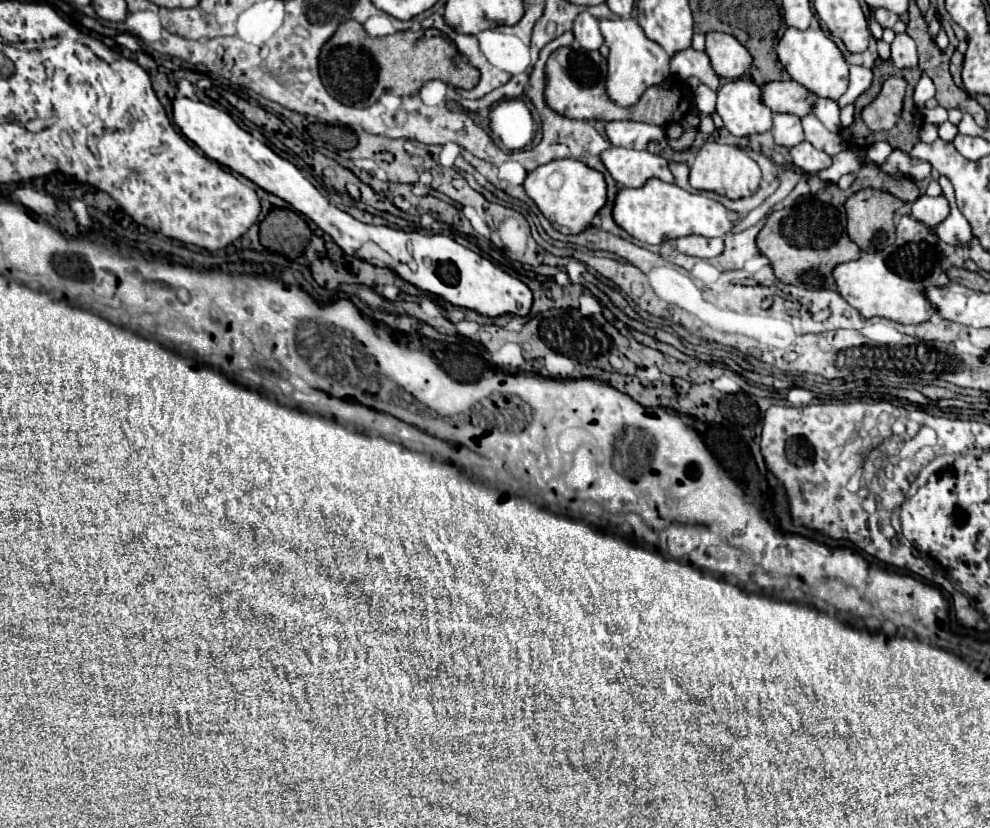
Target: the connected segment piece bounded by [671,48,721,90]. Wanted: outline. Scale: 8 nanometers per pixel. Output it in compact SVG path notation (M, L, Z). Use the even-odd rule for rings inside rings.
M693 48L683 50L671 58L671 72L675 76L681 76L681 80L695 76L701 80L701 84L709 86L711 90L717 90L721 86L721 78L717 76L717 72L713 72L713 66L709 64L709 56Z

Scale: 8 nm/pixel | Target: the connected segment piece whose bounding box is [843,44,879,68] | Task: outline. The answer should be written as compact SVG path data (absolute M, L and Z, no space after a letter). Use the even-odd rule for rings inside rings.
M869 44L869 48L865 52L859 52L859 54L853 54L849 50L843 50L843 54L845 54L849 64L861 64L861 66L867 66L867 68L873 68L875 60L879 58L875 44Z

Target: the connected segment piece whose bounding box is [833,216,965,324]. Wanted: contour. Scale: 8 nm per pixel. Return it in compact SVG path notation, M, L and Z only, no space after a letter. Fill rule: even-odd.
M903 216L897 224L897 242L893 246L877 254L863 254L859 260L839 264L833 270L833 278L839 294L865 318L881 316L899 324L921 324L937 314L933 312L929 300L925 300L925 288L949 284L943 266L963 266L963 260L963 248L941 244L941 240L937 240L937 236L933 236L923 222L915 220L913 216Z

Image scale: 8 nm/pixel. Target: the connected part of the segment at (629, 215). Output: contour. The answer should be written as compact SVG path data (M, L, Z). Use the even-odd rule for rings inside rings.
M651 178L643 188L623 188L617 194L613 218L615 222L627 230L635 240L645 244L661 244L671 238L683 238L683 236L705 236L705 238L723 238L727 232L731 232L735 220L731 220L731 210L727 210L721 202L703 196L693 194L677 184L667 184L663 180Z

